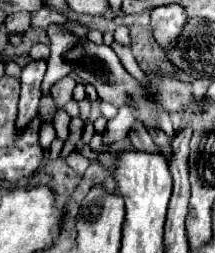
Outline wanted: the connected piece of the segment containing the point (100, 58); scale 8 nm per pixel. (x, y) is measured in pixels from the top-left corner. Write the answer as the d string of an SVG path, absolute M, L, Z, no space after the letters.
M50 24L46 28L46 34L50 38L50 58L48 58L48 70L46 70L46 76L42 82L42 94L50 94L50 88L56 80L60 80L64 76L72 76L78 82L90 82L98 90L98 96L104 102L110 102L118 108L122 104L134 100L134 104L138 106L138 120L142 124L150 126L150 104L144 98L144 88L126 72L120 58L112 50L112 46L106 46L106 44L96 46L92 42L86 42L86 40L78 38L76 34L68 32L60 24Z

